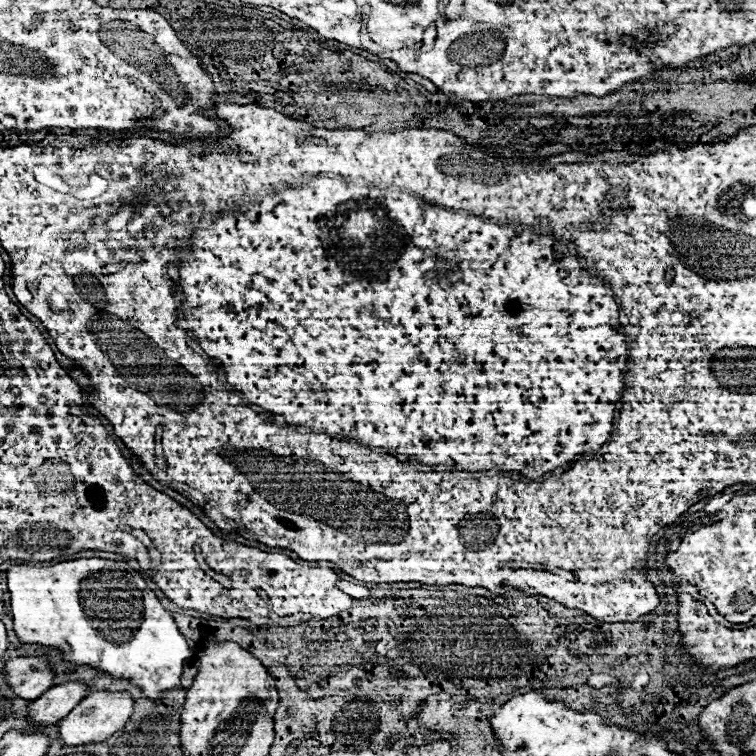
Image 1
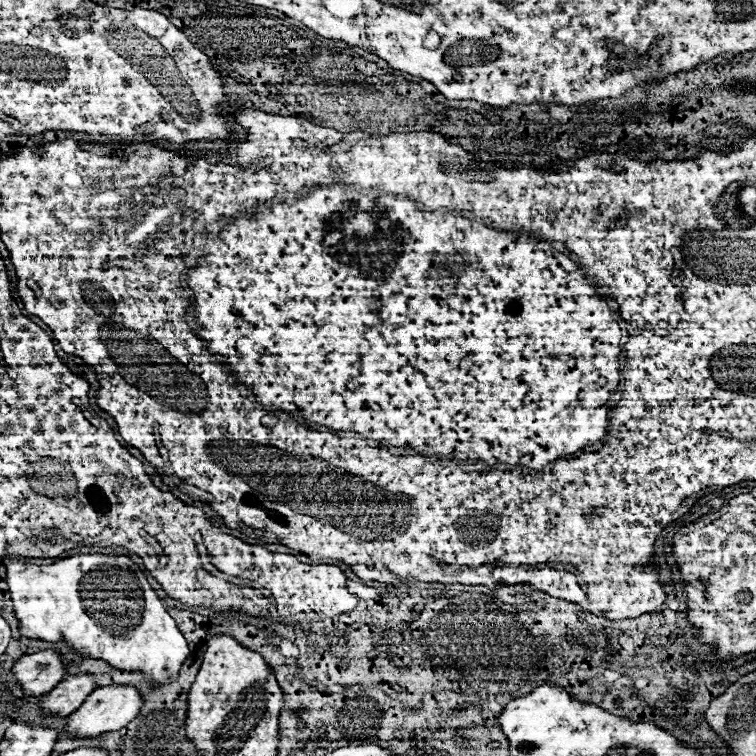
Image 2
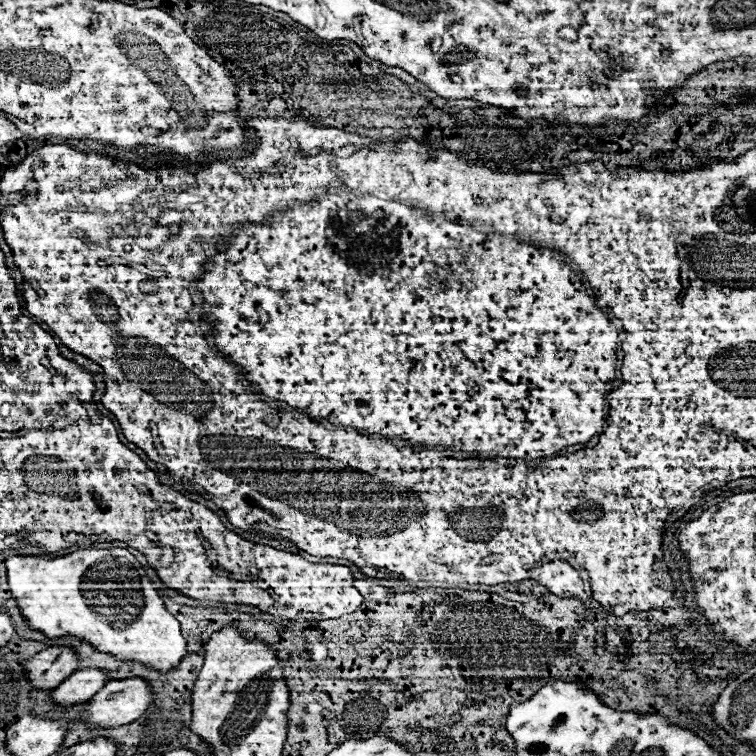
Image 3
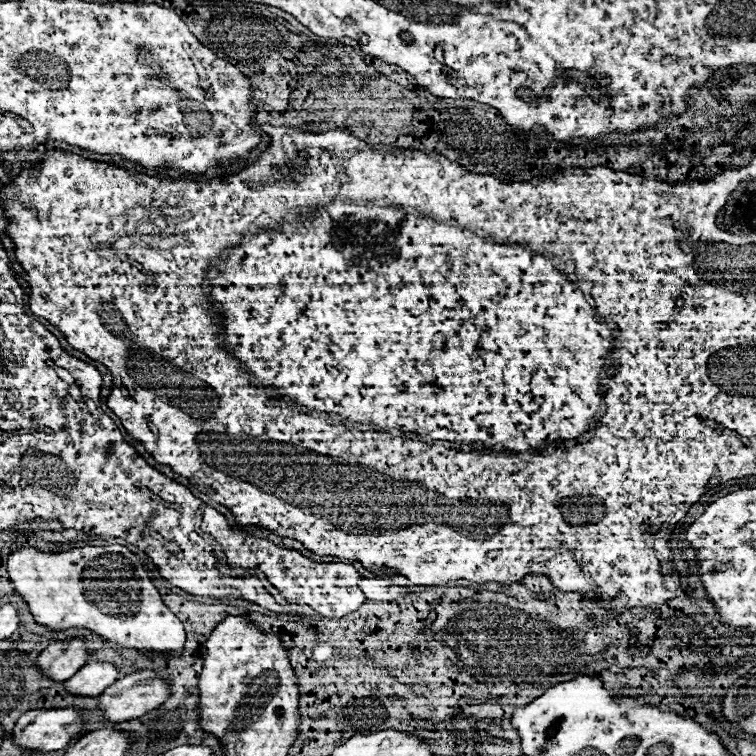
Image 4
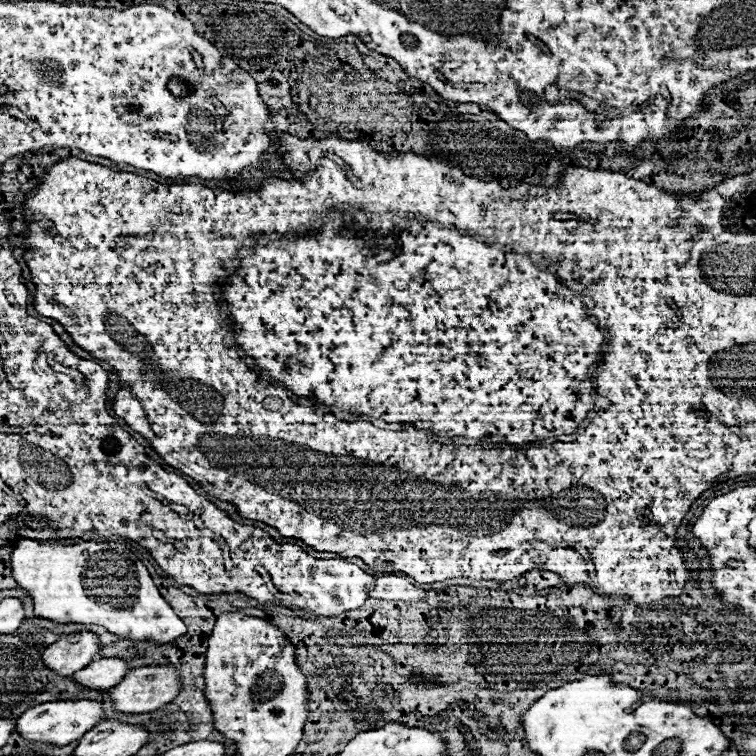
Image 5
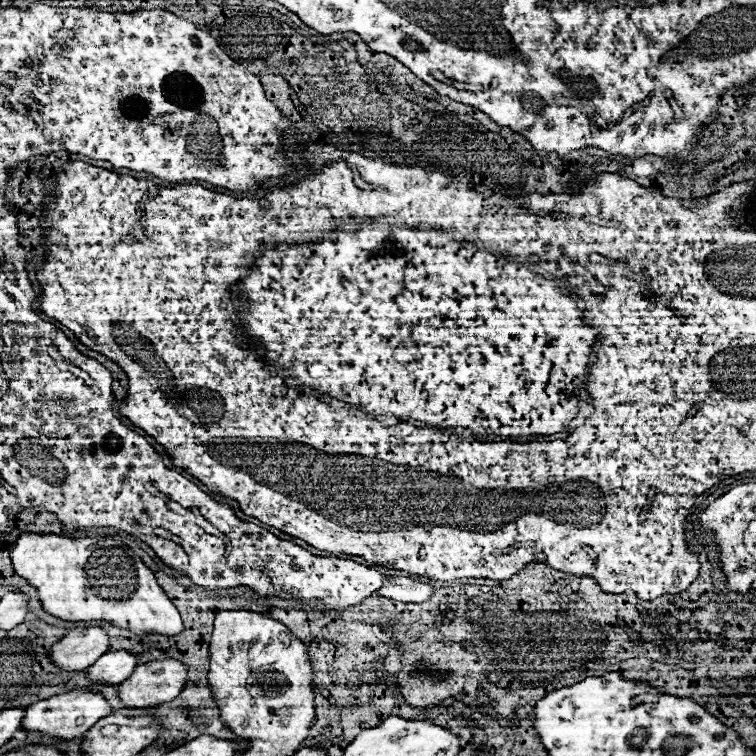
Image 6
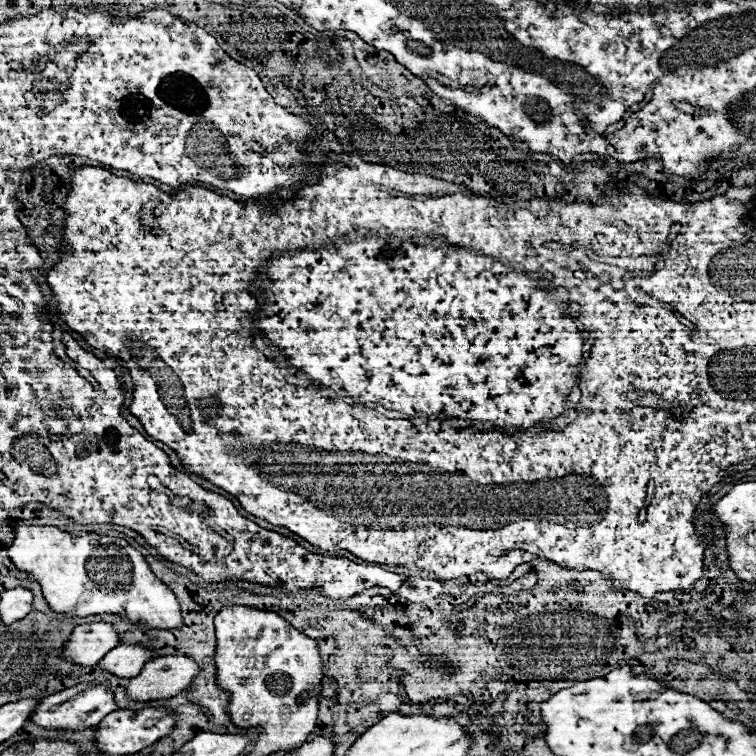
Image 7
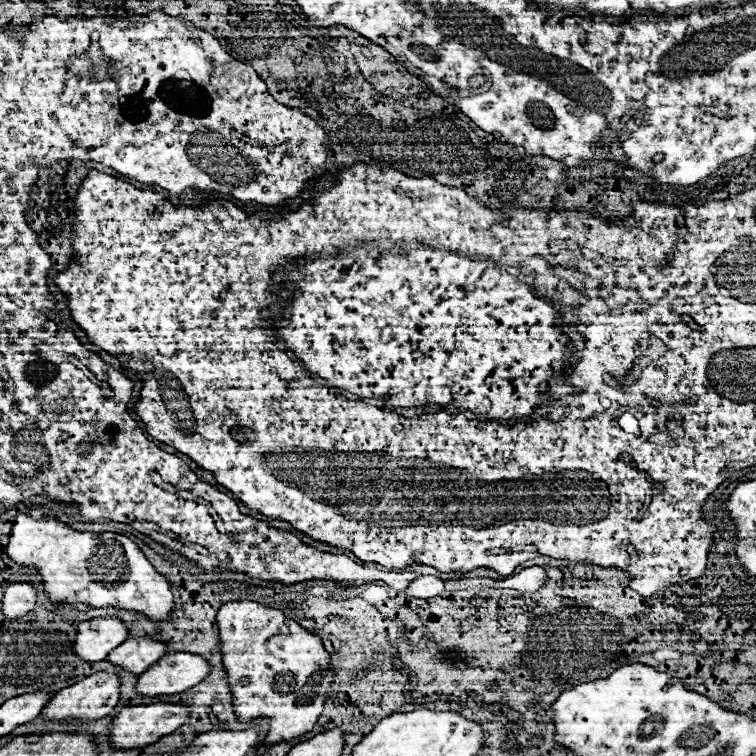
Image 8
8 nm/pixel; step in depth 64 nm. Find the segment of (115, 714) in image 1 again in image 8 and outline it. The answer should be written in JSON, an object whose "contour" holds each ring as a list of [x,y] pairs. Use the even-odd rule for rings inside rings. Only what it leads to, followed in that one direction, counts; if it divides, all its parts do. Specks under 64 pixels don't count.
{"contour":[[[176,652],[160,658],[152,668],[140,674],[136,692],[142,696],[158,694],[178,694],[184,688],[196,686],[204,676],[208,676],[210,662],[200,654]]]}

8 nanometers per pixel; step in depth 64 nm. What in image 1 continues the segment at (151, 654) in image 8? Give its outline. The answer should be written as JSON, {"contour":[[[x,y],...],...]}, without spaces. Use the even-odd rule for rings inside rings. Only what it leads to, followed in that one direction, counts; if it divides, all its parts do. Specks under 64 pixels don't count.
{"contour":[[[84,682],[58,684],[30,704],[28,718],[30,722],[40,726],[54,724],[64,716],[68,716],[68,712],[72,712],[72,708],[76,708],[76,704],[80,704],[80,700],[84,700],[86,696],[88,686]]]}

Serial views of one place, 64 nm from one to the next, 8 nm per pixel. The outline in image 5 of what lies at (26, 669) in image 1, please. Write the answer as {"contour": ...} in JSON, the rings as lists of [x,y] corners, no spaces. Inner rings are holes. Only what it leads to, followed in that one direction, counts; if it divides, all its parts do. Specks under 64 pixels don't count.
{"contour":[[[94,632],[66,634],[46,648],[42,660],[48,668],[60,676],[72,676],[80,668],[86,668],[92,658],[100,652],[100,638]]]}

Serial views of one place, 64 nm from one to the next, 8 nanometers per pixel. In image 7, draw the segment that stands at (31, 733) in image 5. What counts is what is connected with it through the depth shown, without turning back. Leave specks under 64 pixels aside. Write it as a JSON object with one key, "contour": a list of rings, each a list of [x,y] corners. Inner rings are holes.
{"contour":[[[82,682],[72,688],[60,690],[52,696],[46,696],[36,712],[32,714],[32,722],[36,722],[42,728],[52,728],[52,730],[84,730],[90,726],[98,726],[104,716],[114,712],[118,706],[114,702],[114,694],[108,686],[108,682]]]}

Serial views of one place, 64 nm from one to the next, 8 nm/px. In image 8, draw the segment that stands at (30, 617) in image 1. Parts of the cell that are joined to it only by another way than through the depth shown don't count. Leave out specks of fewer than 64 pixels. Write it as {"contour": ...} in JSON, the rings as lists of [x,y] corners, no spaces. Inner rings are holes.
{"contour":[[[18,514],[6,546],[8,556],[20,566],[36,566],[42,574],[44,590],[50,602],[68,602],[72,606],[118,606],[136,610],[150,620],[168,620],[174,608],[170,582],[158,574],[144,552],[126,536],[114,532],[78,532],[54,518],[34,520],[30,514]]]}

